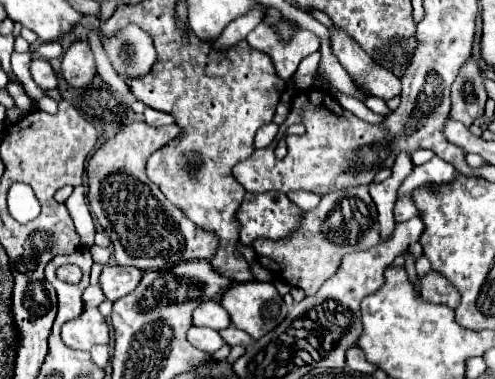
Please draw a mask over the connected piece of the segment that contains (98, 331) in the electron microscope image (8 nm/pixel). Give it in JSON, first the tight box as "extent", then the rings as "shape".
{"extent":[61,308,109,350],"shape":[[[85,308],[83,314],[61,328],[63,342],[77,350],[91,350],[93,344],[109,342],[109,326],[97,308]]]}

